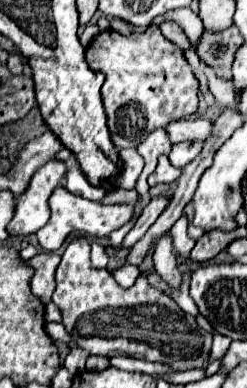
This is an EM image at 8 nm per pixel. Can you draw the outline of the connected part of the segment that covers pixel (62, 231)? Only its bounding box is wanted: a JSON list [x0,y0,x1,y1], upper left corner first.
[37,187,135,251]

